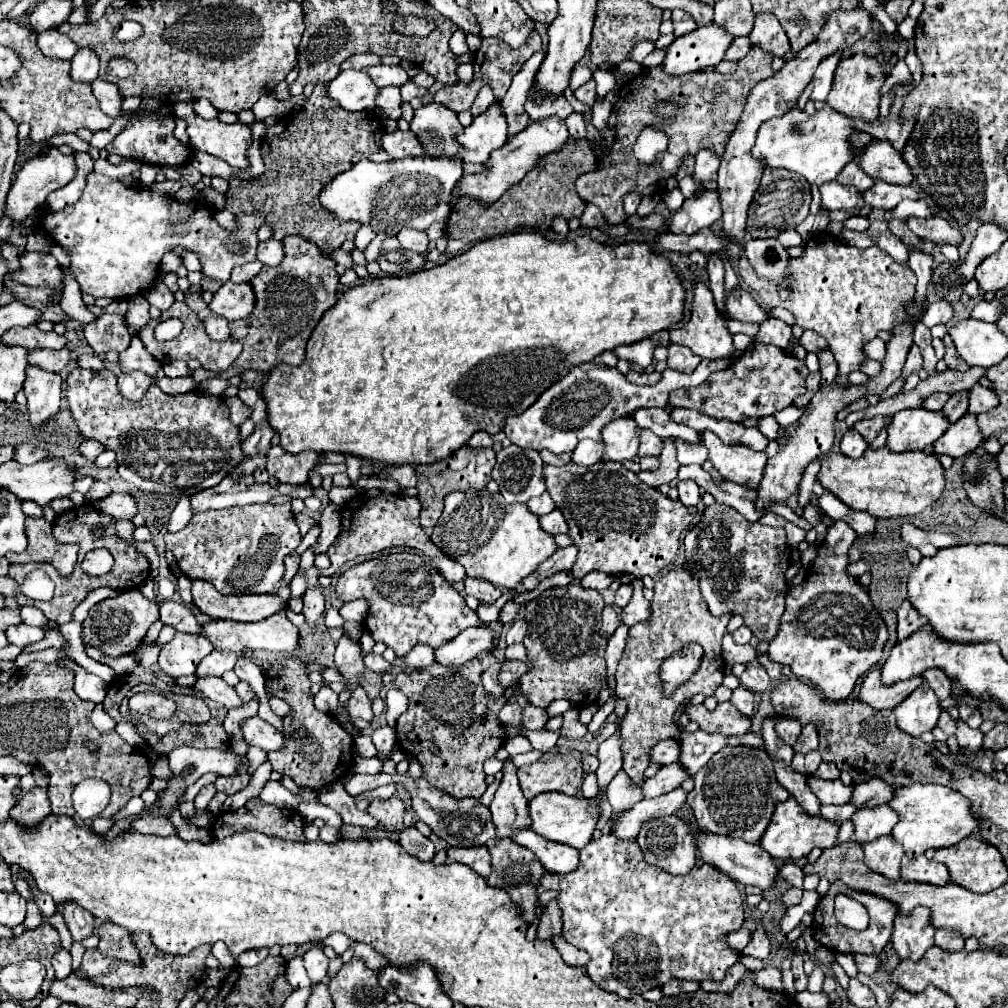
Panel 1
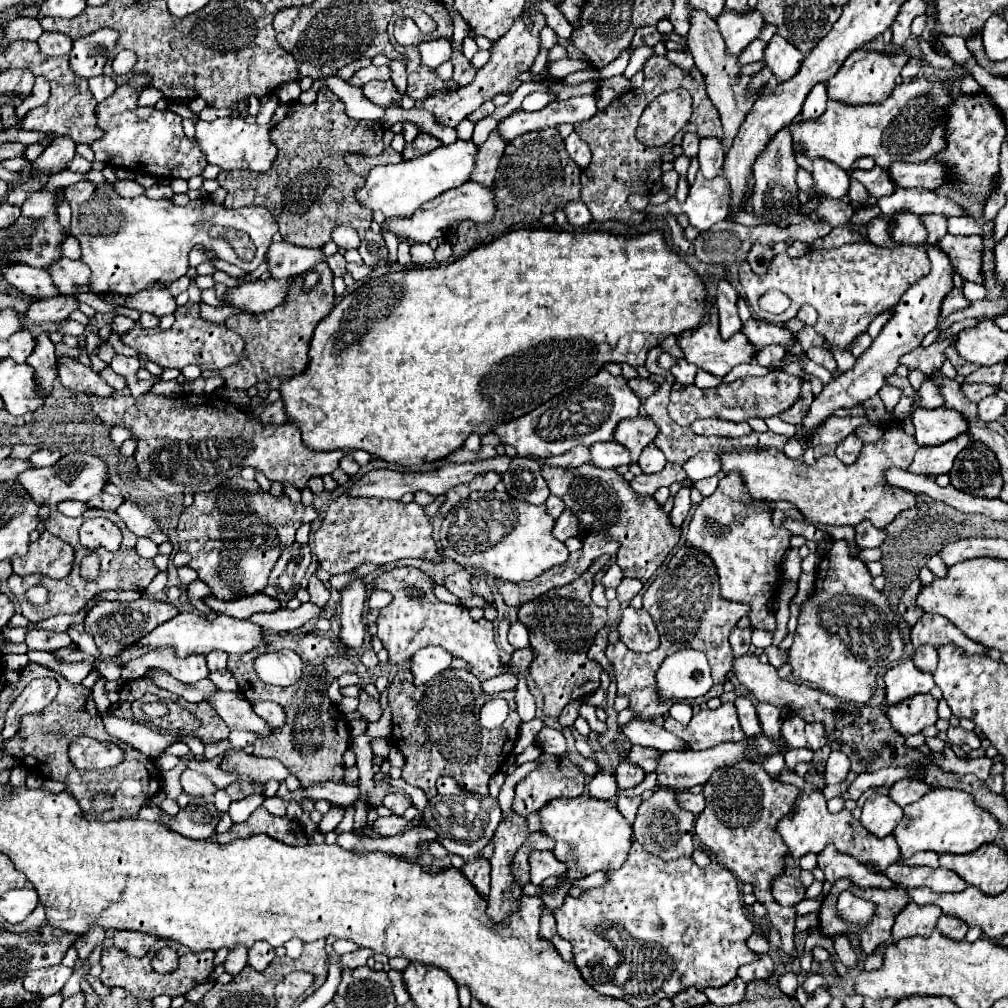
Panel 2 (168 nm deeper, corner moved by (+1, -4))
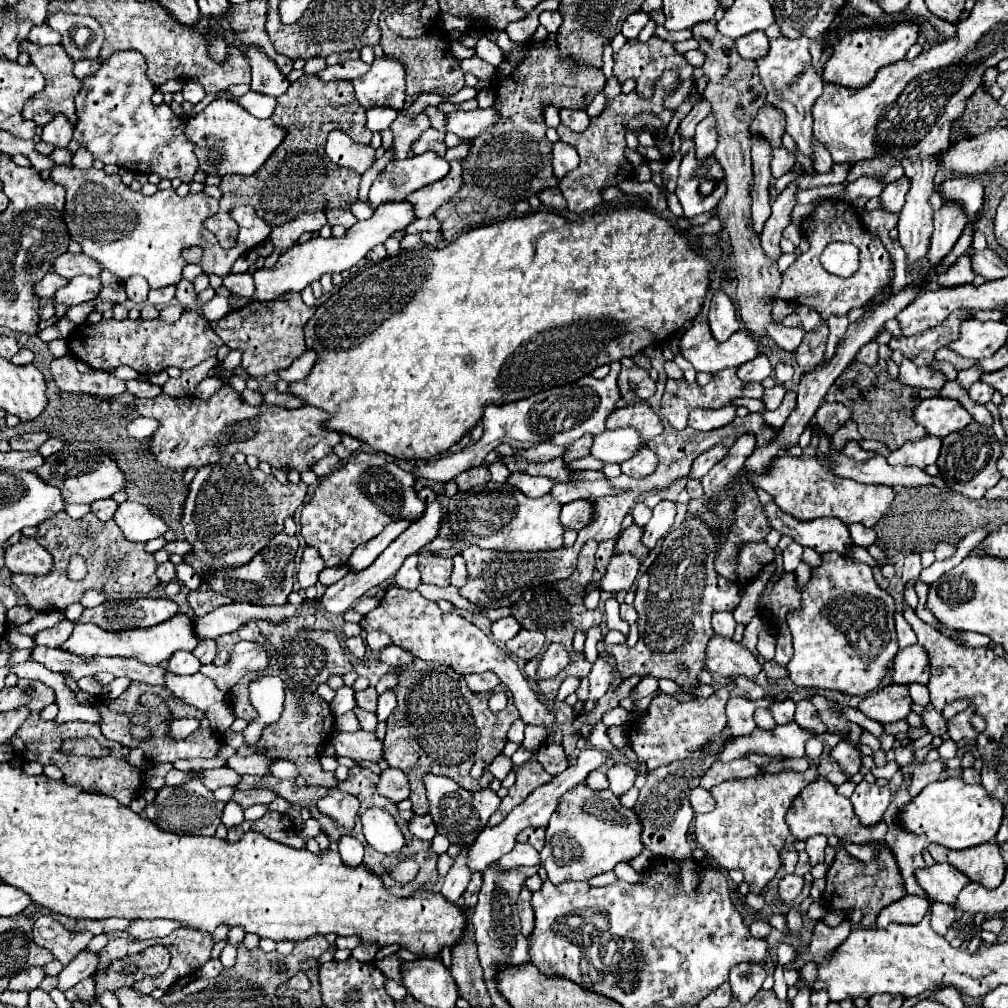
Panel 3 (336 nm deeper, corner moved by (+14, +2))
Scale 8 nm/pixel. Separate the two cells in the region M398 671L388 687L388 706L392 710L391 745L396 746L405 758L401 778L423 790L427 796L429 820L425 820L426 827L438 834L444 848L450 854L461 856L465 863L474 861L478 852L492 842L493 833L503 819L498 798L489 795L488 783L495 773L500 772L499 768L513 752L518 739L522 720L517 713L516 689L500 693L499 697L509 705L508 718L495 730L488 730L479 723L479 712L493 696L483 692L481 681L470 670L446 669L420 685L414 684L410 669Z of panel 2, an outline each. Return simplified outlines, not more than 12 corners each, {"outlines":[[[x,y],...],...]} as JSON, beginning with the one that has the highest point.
{"outlines":[[[470,670],[388,687],[401,778],[428,800],[443,776],[489,795],[522,723],[516,689],[498,728]],[[438,779],[426,827],[465,863],[492,842],[498,798]]]}

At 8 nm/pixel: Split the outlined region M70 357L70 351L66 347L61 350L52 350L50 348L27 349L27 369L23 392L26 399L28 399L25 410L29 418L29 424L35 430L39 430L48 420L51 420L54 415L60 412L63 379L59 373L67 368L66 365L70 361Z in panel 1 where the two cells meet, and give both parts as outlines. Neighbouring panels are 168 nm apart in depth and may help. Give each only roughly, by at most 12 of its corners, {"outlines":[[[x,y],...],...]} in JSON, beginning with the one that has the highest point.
{"outlines":[[[68,348],[27,349],[27,367],[60,373],[70,361]],[[27,367],[29,424],[39,430],[61,406],[59,373]]]}

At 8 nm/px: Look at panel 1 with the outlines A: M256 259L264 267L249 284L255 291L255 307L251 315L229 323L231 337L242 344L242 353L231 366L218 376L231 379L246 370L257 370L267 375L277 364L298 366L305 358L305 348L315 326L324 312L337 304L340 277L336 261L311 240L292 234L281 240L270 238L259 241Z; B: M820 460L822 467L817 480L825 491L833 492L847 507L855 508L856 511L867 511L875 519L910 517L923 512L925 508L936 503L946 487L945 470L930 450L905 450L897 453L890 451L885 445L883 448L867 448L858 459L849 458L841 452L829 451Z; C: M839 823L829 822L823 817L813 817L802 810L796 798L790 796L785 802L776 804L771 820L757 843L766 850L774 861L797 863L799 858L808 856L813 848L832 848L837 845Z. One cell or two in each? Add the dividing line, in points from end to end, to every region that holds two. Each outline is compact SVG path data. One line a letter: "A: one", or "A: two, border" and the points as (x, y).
A: two, border (281, 240), (283, 247), (283, 257), (281, 260), (276, 265), (264, 265)
B: one
C: one

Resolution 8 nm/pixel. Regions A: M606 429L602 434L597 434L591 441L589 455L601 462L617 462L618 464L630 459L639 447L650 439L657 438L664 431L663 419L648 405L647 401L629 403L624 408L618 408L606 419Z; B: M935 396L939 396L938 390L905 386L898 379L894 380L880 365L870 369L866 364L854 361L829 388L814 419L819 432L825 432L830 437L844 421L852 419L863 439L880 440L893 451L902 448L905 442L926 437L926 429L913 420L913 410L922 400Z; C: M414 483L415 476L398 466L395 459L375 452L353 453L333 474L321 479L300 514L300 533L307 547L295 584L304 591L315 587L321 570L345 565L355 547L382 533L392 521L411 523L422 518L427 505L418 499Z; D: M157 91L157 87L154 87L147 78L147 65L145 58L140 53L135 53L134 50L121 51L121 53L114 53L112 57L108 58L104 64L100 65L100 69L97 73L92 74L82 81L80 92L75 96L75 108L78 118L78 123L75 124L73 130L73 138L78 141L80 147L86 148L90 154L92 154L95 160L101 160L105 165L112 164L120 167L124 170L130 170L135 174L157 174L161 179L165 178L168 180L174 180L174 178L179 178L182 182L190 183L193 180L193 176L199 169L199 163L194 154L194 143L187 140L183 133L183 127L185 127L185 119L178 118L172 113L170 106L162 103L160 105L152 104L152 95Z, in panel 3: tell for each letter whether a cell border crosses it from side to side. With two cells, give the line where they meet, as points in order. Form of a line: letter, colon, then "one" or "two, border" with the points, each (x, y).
A: two, border (607, 429), (625, 426), (632, 427), (643, 444)
B: two, border (824, 401), (840, 401), (849, 410), (851, 418)
C: two, border (307, 547), (313, 546), (327, 566)
D: one

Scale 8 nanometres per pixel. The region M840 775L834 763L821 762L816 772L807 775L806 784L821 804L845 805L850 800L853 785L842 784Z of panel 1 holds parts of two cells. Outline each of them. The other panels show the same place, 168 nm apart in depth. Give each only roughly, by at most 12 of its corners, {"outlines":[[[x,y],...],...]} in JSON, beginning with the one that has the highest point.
{"outlines":[[[821,762],[811,776],[839,780],[841,772],[834,763]],[[807,775],[806,784],[823,805],[845,805],[853,785]]]}

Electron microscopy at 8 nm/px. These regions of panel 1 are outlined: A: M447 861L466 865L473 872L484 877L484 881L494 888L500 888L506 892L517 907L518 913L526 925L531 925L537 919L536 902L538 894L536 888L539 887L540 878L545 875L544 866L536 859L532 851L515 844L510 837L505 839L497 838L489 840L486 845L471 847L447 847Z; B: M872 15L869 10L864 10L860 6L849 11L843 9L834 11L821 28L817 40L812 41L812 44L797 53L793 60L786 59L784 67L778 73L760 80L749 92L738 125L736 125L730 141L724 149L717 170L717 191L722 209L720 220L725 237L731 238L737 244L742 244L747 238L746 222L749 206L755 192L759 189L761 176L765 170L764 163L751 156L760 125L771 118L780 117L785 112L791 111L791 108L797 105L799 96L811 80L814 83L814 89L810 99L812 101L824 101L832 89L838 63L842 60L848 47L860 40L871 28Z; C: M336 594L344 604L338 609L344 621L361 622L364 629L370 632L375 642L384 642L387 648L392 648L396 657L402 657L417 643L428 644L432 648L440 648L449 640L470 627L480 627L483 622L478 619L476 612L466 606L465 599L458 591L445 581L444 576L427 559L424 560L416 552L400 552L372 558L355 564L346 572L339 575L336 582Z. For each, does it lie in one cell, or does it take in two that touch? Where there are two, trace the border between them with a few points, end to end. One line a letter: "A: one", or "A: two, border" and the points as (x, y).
A: two, border (484, 845), (487, 847), (490, 857), (490, 872), (484, 877)
B: two, border (845, 52), (842, 50), (834, 51), (821, 60), (813, 71), (812, 79)
C: two, border (344, 603), (348, 600), (362, 598), (367, 604), (367, 611), (362, 620), (363, 622)

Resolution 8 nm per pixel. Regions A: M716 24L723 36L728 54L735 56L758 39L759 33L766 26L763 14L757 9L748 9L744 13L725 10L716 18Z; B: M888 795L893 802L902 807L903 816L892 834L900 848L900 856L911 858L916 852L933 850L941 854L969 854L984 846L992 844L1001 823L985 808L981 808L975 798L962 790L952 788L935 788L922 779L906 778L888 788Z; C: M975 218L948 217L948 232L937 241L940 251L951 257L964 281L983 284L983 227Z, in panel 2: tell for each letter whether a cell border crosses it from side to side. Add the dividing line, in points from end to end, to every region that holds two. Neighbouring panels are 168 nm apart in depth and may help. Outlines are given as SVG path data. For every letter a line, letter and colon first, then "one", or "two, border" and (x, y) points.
A: one
B: two, border (932, 788), (915, 801), (902, 807)
C: two, border (949, 233), (977, 234), (981, 237)

